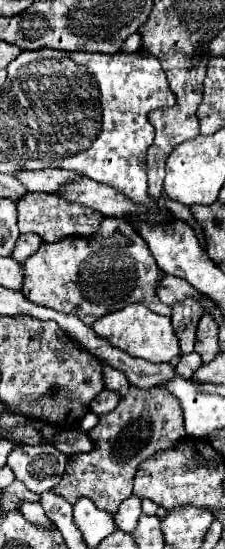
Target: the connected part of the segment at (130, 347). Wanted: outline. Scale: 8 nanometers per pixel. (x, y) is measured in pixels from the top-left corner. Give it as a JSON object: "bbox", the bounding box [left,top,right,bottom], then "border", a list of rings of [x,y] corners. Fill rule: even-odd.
{"bbox":[93,303,181,363],"border":[[[139,303],[127,305],[115,313],[107,313],[105,317],[101,317],[99,321],[93,323],[93,329],[99,337],[109,339],[111,345],[123,349],[131,357],[141,357],[141,359],[151,361],[151,363],[169,363],[173,357],[181,355],[179,341],[177,341],[177,335],[173,331],[171,319],[165,315],[157,315]]]}

